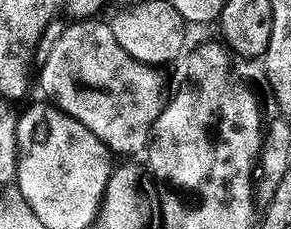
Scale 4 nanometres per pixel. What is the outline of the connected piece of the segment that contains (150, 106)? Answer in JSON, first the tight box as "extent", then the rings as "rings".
{"extent":[36,20,168,155],"rings":[[[74,20],[62,30],[62,35],[58,39],[53,39],[50,42],[52,53],[48,55],[48,60],[44,60],[44,64],[37,71],[36,82],[42,85],[42,90],[47,99],[58,109],[65,112],[68,116],[72,116],[76,120],[80,120],[80,124],[84,124],[84,128],[88,128],[88,132],[95,134],[106,147],[111,150],[115,155],[118,154],[138,154],[141,155],[143,151],[150,145],[151,137],[154,133],[154,125],[156,124],[158,117],[160,116],[163,108],[166,107],[168,101],[168,90],[166,94],[166,78],[162,75],[163,71],[156,66],[149,66],[144,64],[140,60],[136,60],[132,56],[128,56],[128,52],[124,52],[124,48],[120,48],[120,44],[116,44],[116,36],[112,32],[109,21],[103,20]]]}

